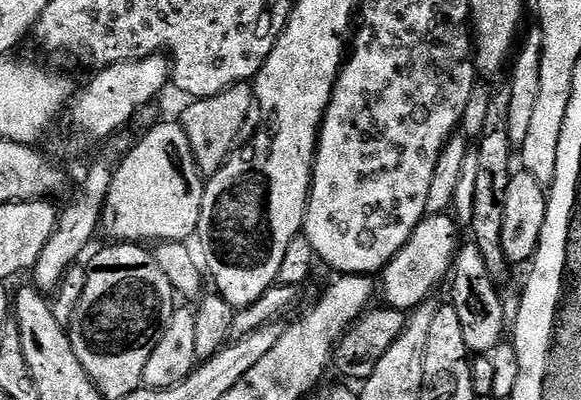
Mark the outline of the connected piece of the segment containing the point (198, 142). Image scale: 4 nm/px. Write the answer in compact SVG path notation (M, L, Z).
M238 83L217 93L217 97L196 99L188 104L181 116L181 122L189 137L189 145L193 149L193 157L199 172L205 177L210 177L217 174L224 163L232 158L234 151L231 150L234 149L235 142L238 141L239 134L251 115L251 107L253 111L256 106L255 88L251 83Z

